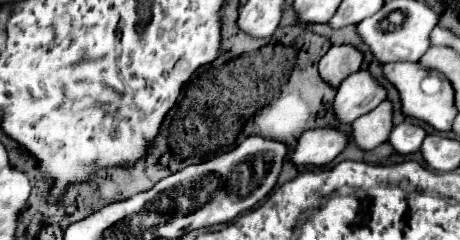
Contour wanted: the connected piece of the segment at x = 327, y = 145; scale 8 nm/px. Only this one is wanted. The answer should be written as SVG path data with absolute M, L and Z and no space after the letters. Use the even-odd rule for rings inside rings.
M322 126L322 128L306 130L298 140L298 146L290 152L290 160L300 164L300 166L324 166L330 160L334 160L348 146L348 140L350 140L348 134L334 128L334 126Z

